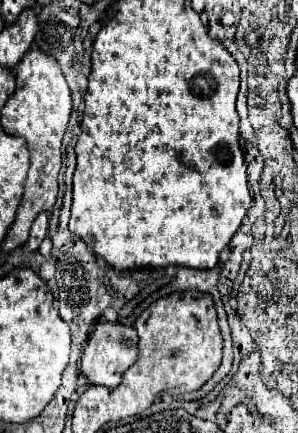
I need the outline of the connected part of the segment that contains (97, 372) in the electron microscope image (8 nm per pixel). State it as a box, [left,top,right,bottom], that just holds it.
[81,322,137,388]

